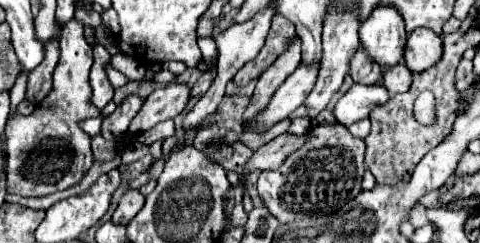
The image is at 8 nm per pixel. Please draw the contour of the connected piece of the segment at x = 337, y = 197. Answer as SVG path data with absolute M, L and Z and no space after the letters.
M341 124L311 128L311 136L313 138L301 150L291 154L279 170L263 170L259 174L259 198L281 224L289 224L305 216L333 214L361 192L365 142L353 138Z

